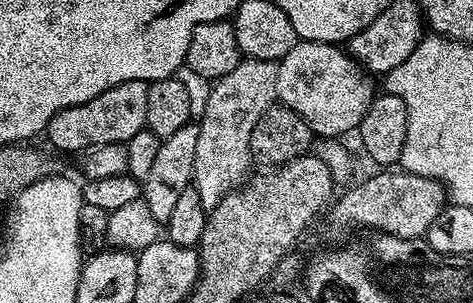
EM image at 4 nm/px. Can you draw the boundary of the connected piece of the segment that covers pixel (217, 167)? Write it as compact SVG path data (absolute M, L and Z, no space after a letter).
M245 57L231 71L231 75L223 75L218 81L212 82L210 97L206 107L199 116L199 143L195 143L195 163L193 164L193 184L191 188L197 192L203 207L207 211L233 192L250 176L255 162L251 151L251 135L259 123L259 119L277 101L277 62L267 59Z

